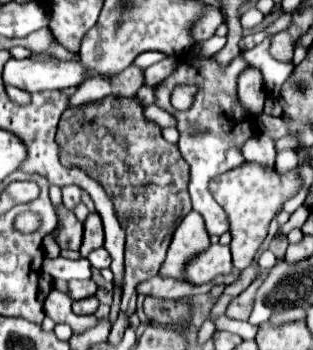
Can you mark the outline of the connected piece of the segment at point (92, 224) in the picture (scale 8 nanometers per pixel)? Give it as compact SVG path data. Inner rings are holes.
M90 214L88 220L84 222L84 240L80 246L80 256L86 258L92 250L100 248L104 244L104 232L102 232L102 222L98 214Z

